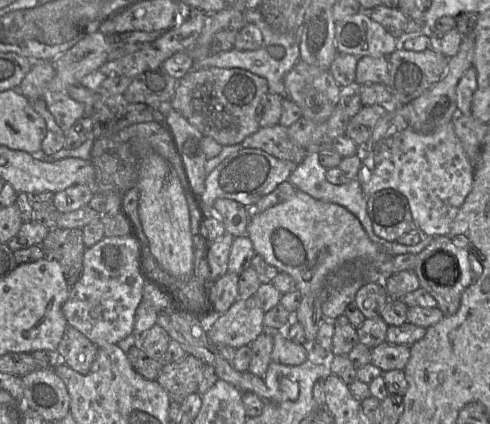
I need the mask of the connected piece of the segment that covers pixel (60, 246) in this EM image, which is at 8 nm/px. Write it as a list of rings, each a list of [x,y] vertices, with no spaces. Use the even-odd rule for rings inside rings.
[[[82,229],[50,230],[40,245],[45,257],[57,261],[67,285],[71,288],[83,272],[83,256],[86,250]]]

